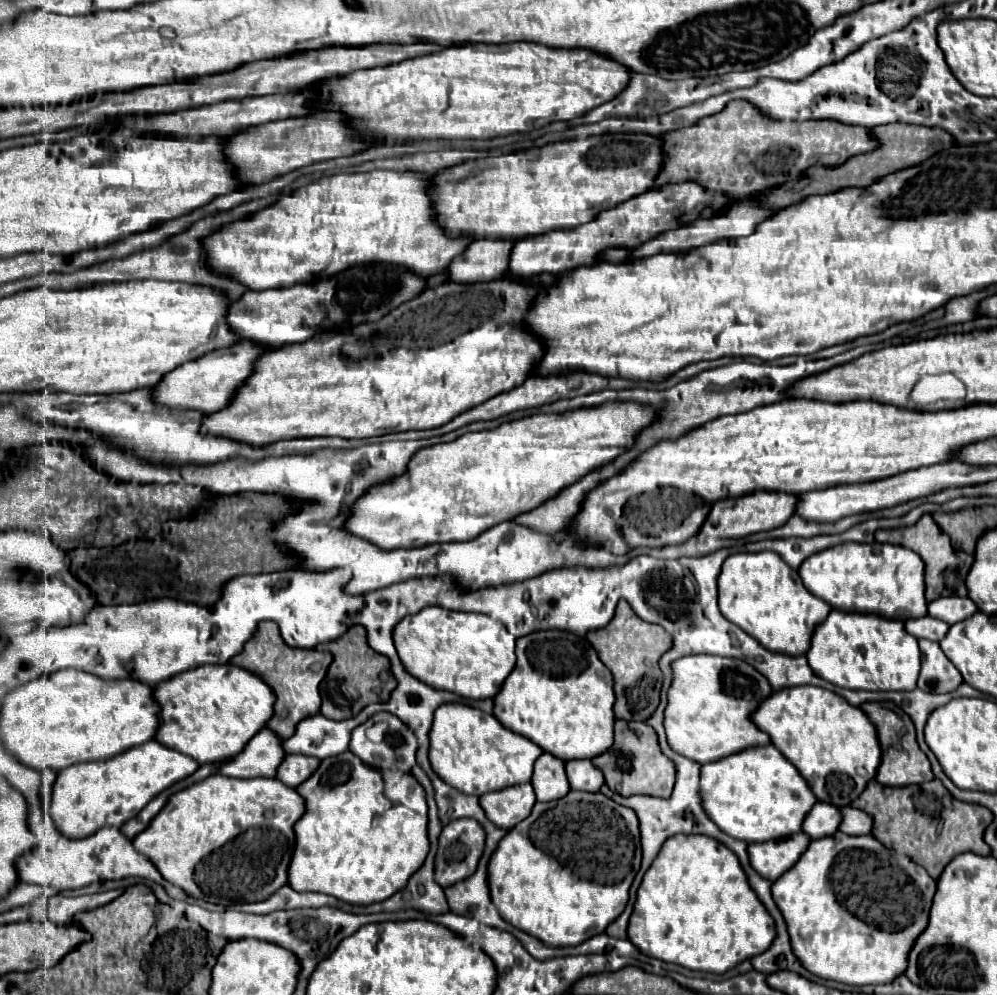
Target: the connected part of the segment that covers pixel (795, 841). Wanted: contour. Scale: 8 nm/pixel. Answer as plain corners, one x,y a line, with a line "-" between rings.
805,832
793,834
789,838
771,840
771,842
755,842
749,844
749,858
753,868
769,880
777,880
785,874
807,850
811,838

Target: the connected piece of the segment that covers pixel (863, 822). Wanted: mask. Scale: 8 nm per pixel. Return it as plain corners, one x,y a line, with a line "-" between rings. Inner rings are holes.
841,808
843,812
843,822
841,822
841,832
851,834
851,836
863,836
863,834
871,834
873,830
873,818
857,808

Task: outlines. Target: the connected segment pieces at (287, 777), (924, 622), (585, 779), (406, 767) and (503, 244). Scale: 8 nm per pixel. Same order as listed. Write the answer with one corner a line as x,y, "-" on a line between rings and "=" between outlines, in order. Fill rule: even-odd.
291,754
287,756
279,770
277,770
277,778
291,786
291,788
297,788
299,784
303,784
317,768
319,768
319,758
311,758
311,756
299,756
299,754
=
923,616
923,618
915,618
915,620
907,620
905,622
905,628
911,636
915,638
927,638
927,640
933,640
933,642
939,642
945,638
949,626
937,618
931,618
931,616
=
569,760
565,768
573,790
599,792
599,788
605,784
603,772
597,766
593,766
591,760
=
379,712
371,716
365,724
353,730
349,750
355,756
359,756
369,766
389,768
389,770
399,770
399,772
409,772
417,764
415,754
419,748
419,740
411,732
411,728
407,728
395,714
-
381,720
389,724
389,732
381,744
375,744
365,736
365,724
375,724
=
473,240
471,246
449,266
453,282
487,282
507,274
507,254
511,240

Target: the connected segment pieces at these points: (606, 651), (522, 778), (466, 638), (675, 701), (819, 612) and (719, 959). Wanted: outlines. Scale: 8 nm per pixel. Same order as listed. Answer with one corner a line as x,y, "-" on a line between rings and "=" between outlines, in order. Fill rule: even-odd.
621,600
617,604
613,620
599,630
591,630
587,640
595,646
603,664
615,676
615,716
623,720
647,720
659,706
659,696
663,688
663,672
659,668
659,658
671,648
671,636
655,624
643,622
631,606
=
449,702
437,708
431,728
429,758
433,770
453,788
483,796
487,792
503,790
501,784
523,784
531,780
533,764
543,750
529,738
507,730
493,714
485,714
477,708
461,702
-
499,784
499,786
489,786
=
441,606
423,608
415,616
405,616
393,638
401,662
417,680
463,698
493,698
515,668
515,636
499,620
475,612
453,612
=
685,656
673,662
673,684
667,692
669,706
665,710
665,732
671,748
685,758
691,758
699,764
721,760
729,754
741,752
751,746
765,746
771,744
771,738
761,732
751,716
761,706
765,698
773,694
771,684
767,684
767,678
759,674
751,664
737,660
737,658
725,658
725,656
=
775,552
729,556
723,562
717,592
719,610
727,620
751,634
767,650
789,656
799,656
807,652
815,626
823,622
823,618
827,618
831,610
827,602
813,596
803,586
797,570
787,566
=
675,834
663,844
639,886
627,930
643,954
715,974
763,954
775,934
775,922
749,886
739,858
721,842
697,834

